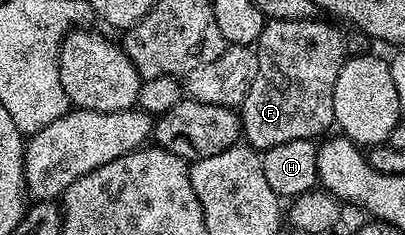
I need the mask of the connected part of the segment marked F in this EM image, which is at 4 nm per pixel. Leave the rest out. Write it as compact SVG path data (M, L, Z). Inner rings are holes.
M324 17L308 20L269 19L265 22L260 39L254 45L258 57L258 77L254 77L250 93L246 93L238 108L243 138L247 146L257 152L269 151L274 145L286 145L286 141L315 140L316 135L328 133L323 131L333 130L336 122L334 85L346 56L341 28L327 21L332 22Z

